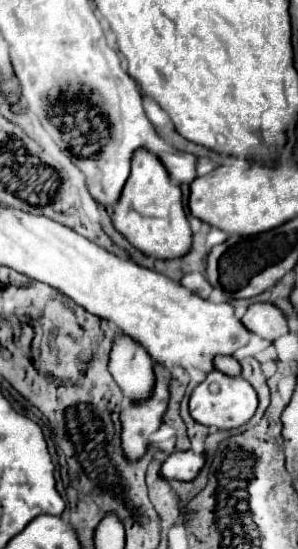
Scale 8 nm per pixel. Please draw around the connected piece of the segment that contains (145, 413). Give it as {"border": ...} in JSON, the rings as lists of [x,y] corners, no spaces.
{"border":[[[157,372],[157,384],[153,388],[153,394],[149,402],[141,402],[137,406],[127,404],[121,412],[121,440],[123,450],[129,460],[141,458],[149,446],[149,436],[157,430],[163,412],[167,410],[169,402],[169,372]]]}

